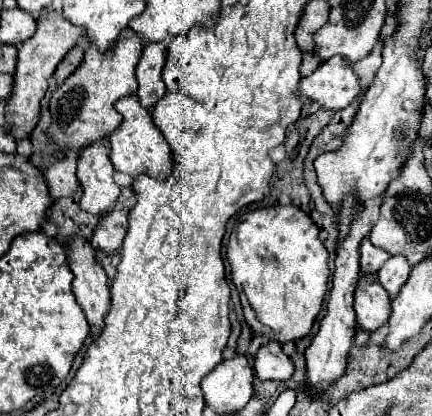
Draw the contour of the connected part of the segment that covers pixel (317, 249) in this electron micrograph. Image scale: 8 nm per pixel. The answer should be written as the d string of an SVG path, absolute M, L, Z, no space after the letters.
M267 206L267 208L257 208L249 210L245 214L245 220L239 222L237 230L231 232L229 244L227 244L227 260L231 266L231 280L241 292L241 298L247 300L245 310L247 310L247 322L253 332L269 336L271 342L263 344L253 360L253 370L259 380L277 380L285 382L289 380L289 374L293 374L293 362L289 356L283 354L281 344L289 340L297 340L309 334L317 314L321 312L323 298L327 292L327 278L329 278L329 252L325 250L321 238L319 238L319 226L311 220L309 214L305 214L299 206Z

